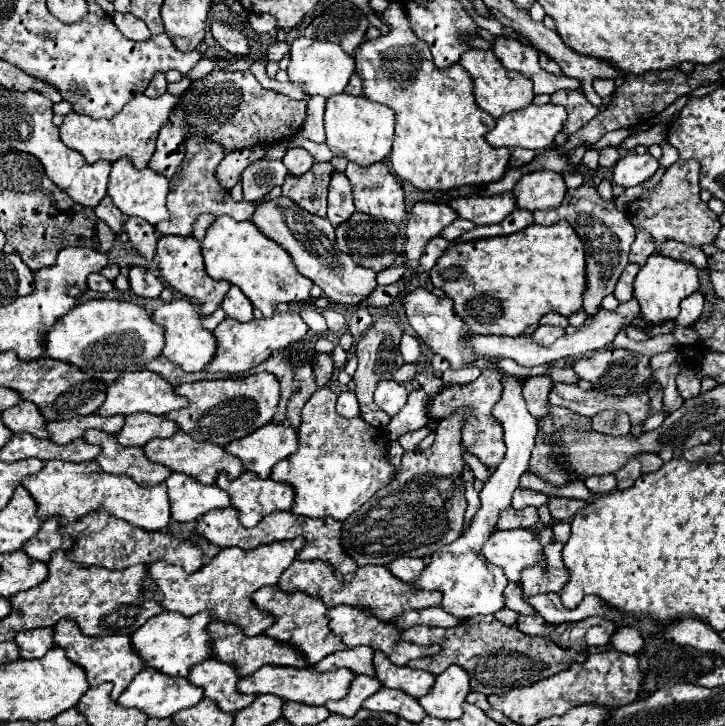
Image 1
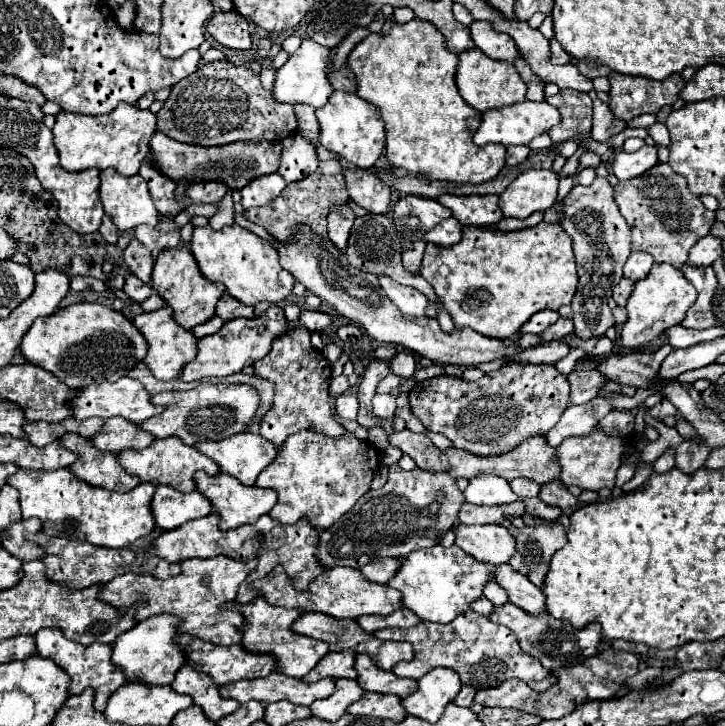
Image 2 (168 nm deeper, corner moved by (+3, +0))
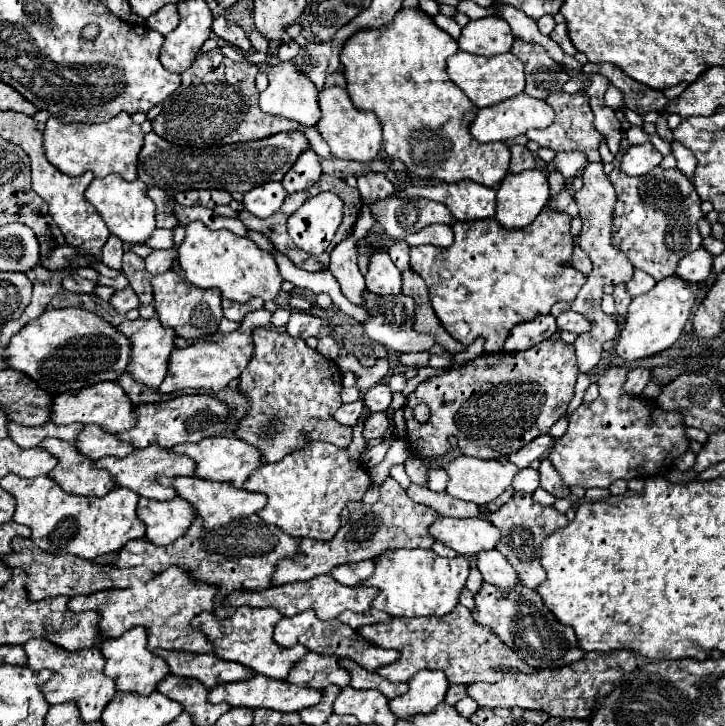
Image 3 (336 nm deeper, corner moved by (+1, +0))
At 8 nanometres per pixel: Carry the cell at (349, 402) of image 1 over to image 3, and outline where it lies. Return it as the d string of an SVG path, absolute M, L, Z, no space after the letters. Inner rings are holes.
M363 401L345 403L345 405L341 405L341 407L335 411L335 415L333 415L333 419L335 419L337 423L349 425L349 427L357 425L357 421L359 421L361 417L363 417Z

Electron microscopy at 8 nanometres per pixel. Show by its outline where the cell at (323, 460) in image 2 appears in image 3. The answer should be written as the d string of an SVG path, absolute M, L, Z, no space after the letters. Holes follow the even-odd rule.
M307 443L303 451L293 451L287 459L259 467L243 485L245 491L267 495L267 505L257 511L265 523L279 527L291 537L311 537L319 541L335 537L345 505L349 501L361 501L369 487L369 473L363 471L363 465L351 461L345 449L331 443Z

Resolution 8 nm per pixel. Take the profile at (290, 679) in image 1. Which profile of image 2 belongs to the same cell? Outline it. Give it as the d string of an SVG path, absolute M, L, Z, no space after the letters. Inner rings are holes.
M273 671L267 677L259 679L241 679L229 685L219 687L219 693L227 699L235 699L239 703L247 701L261 701L261 703L275 703L275 701L291 701L297 705L309 707L317 699L325 699L335 691L335 679L321 679L317 683L305 683L303 679L289 677L281 671Z

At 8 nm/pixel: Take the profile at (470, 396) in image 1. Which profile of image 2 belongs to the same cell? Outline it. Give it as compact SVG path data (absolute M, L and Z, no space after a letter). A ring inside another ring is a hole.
M507 365L497 371L483 375L479 381L465 381L459 377L439 375L427 381L421 381L409 393L409 405L413 415L425 425L427 431L443 433L451 439L451 443L459 449L465 449L473 455L501 455L517 447L523 439L535 433L547 433L563 413L570 401L570 385L561 373L545 373L555 371L555 365Z

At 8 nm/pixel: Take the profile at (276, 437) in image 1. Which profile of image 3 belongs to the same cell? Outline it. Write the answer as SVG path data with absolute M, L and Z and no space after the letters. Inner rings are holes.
M211 437L211 439L203 439L199 443L183 443L183 445L171 447L171 451L179 453L179 455L187 455L195 461L193 477L207 479L207 481L221 481L221 483L229 483L233 487L243 487L243 483L247 481L251 471L255 471L261 465L259 451L255 451L255 447L243 443L241 439L235 439L235 437Z

